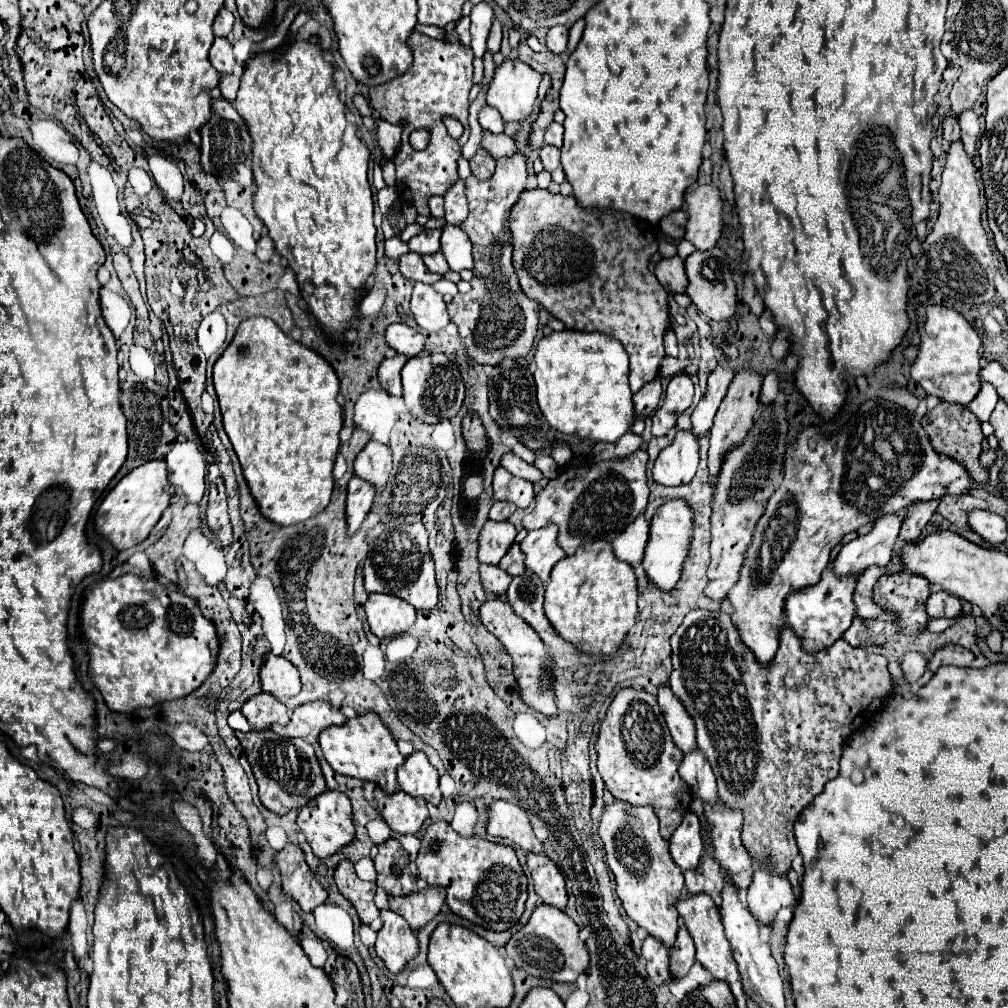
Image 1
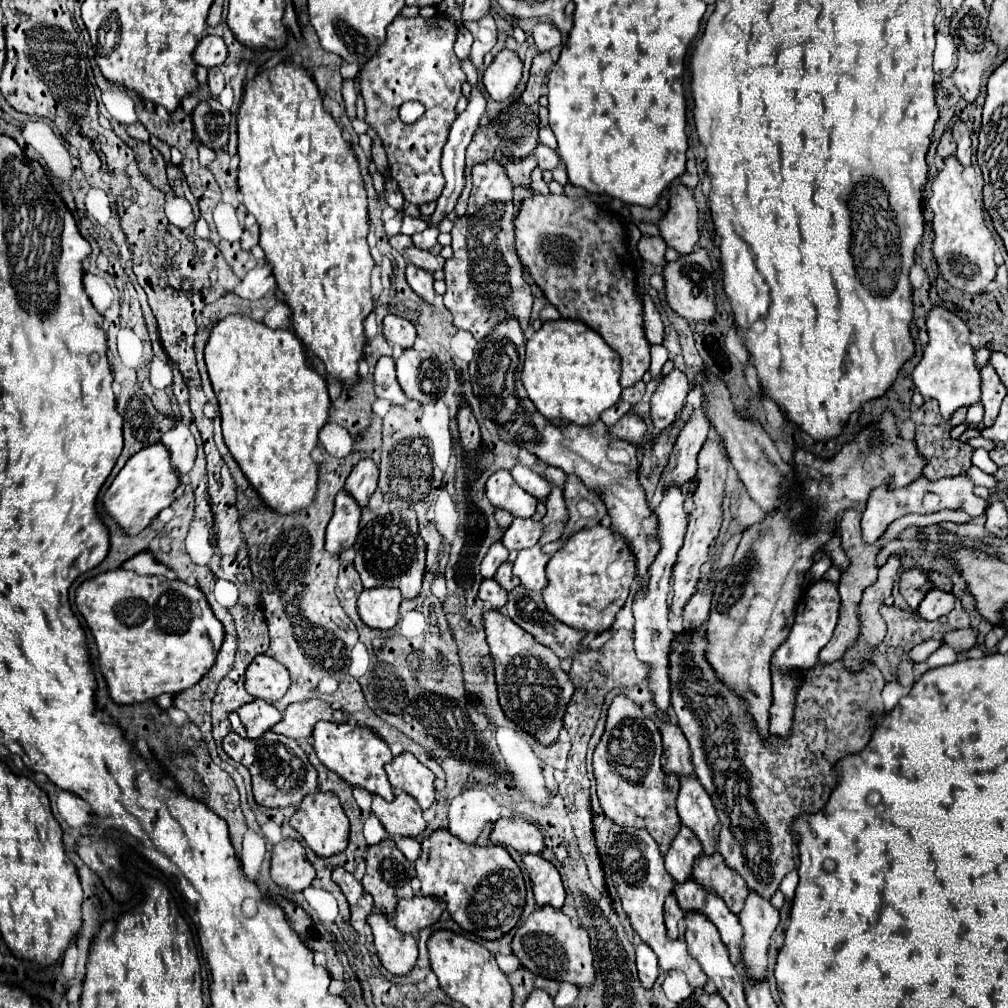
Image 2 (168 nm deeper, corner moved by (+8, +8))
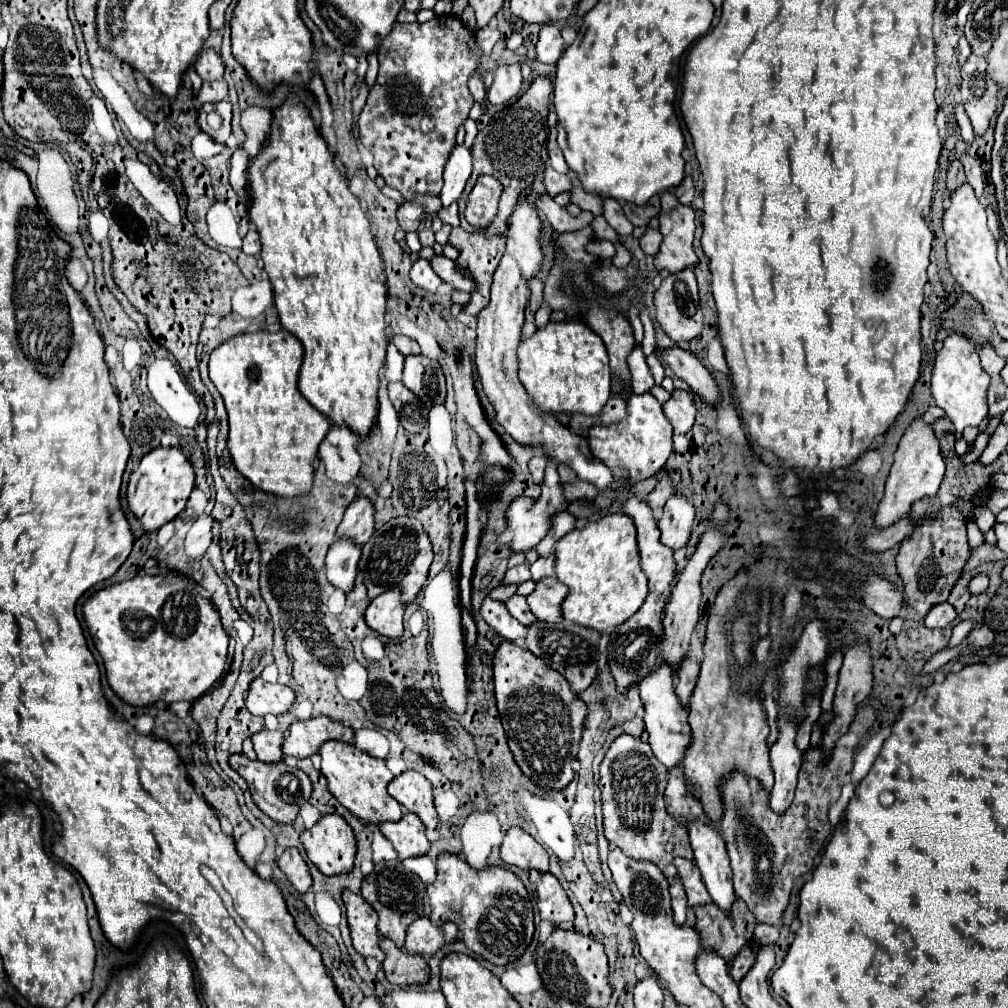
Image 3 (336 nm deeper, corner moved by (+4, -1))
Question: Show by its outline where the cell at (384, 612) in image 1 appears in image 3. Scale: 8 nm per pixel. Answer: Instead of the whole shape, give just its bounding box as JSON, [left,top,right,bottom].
[365,589,405,639]

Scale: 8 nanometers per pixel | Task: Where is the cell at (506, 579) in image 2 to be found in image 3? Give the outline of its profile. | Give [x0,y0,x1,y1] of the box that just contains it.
[505,593,535,623]

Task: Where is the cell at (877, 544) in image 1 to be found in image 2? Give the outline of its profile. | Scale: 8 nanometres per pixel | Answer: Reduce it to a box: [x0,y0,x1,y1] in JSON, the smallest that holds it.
[861,476,987,542]

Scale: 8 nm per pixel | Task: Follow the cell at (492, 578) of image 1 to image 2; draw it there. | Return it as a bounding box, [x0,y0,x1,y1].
[479,580,507,610]

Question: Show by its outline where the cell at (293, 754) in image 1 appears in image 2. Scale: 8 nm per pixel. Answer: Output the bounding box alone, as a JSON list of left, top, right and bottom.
[223,732,317,808]

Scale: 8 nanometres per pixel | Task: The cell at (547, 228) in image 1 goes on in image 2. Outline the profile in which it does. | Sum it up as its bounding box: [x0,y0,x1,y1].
[515,194,651,388]

